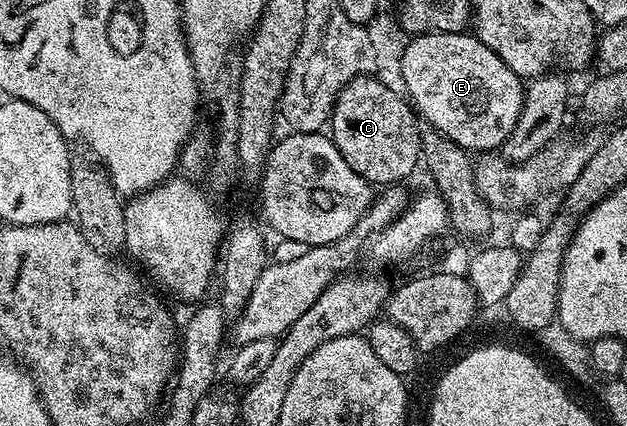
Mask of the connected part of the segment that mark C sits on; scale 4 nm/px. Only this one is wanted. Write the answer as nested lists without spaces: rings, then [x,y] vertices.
[[[362,76],[348,82],[333,105],[331,137],[337,151],[356,174],[381,188],[404,183],[422,161],[418,115],[398,94],[377,76]]]

